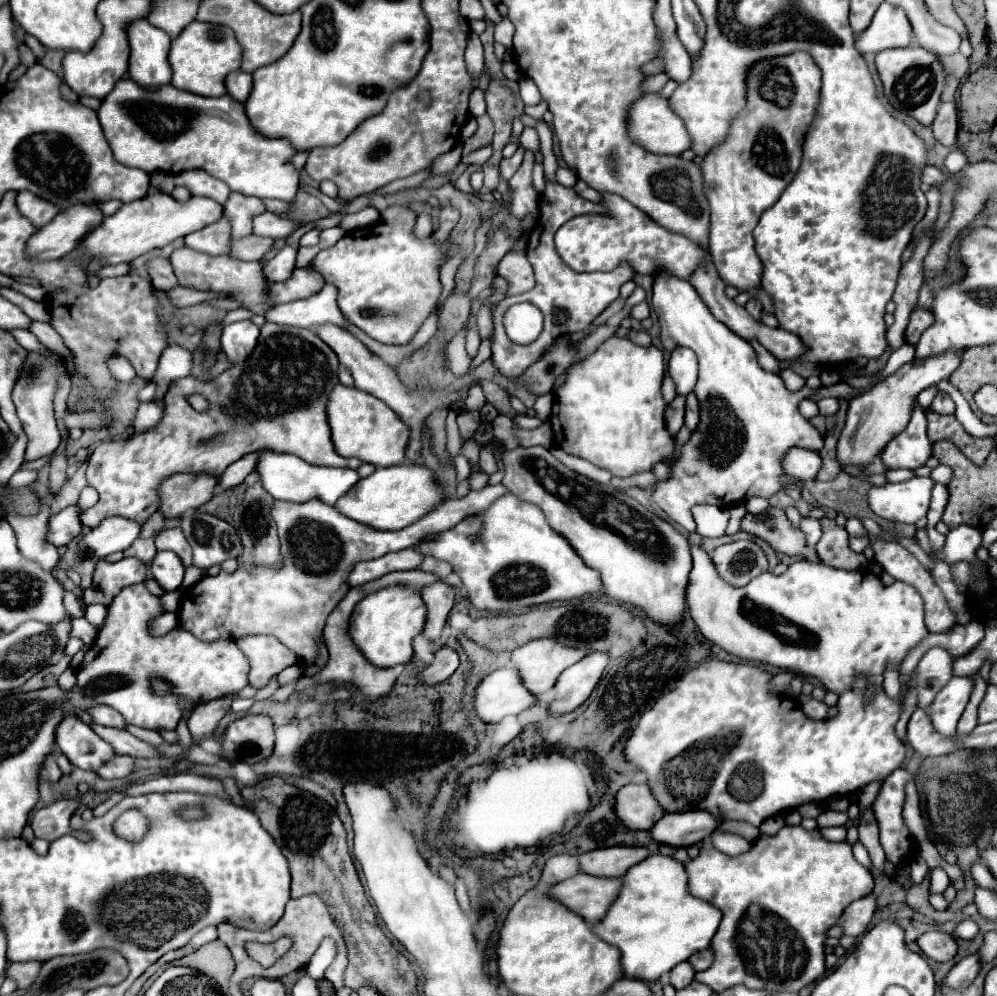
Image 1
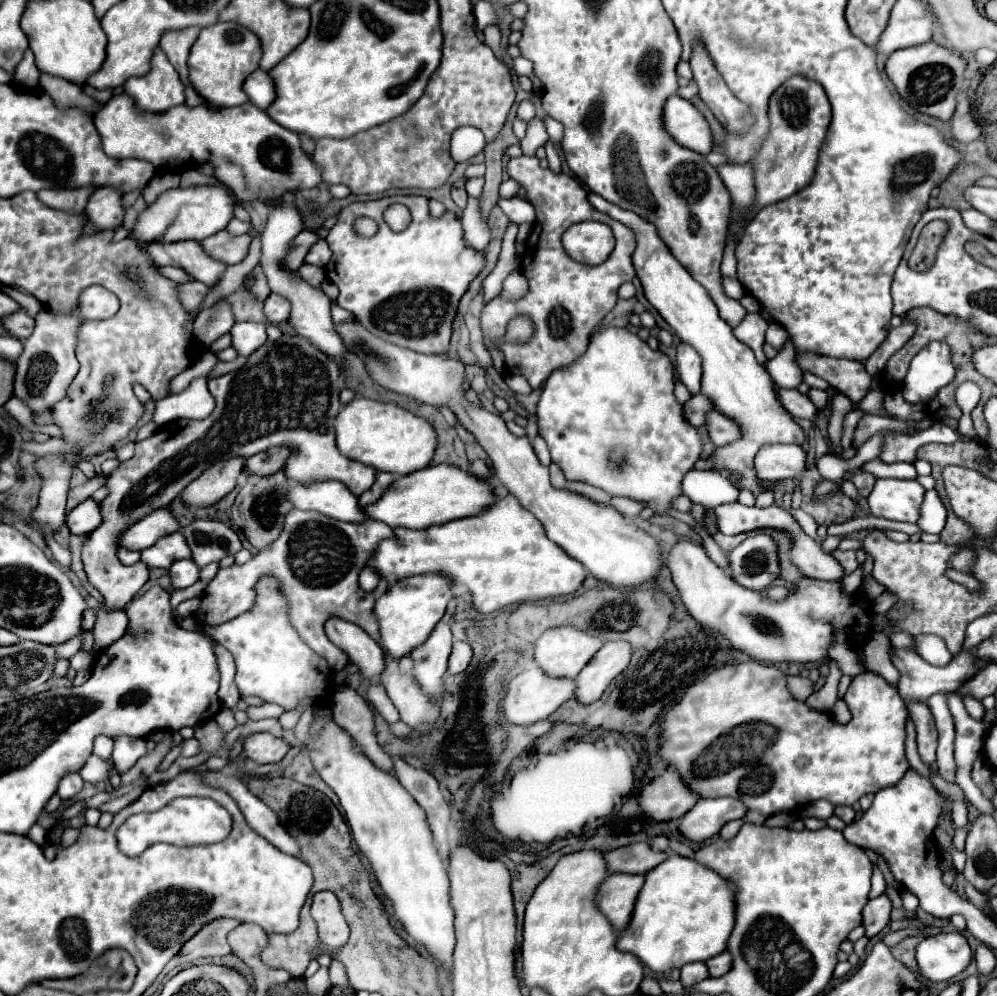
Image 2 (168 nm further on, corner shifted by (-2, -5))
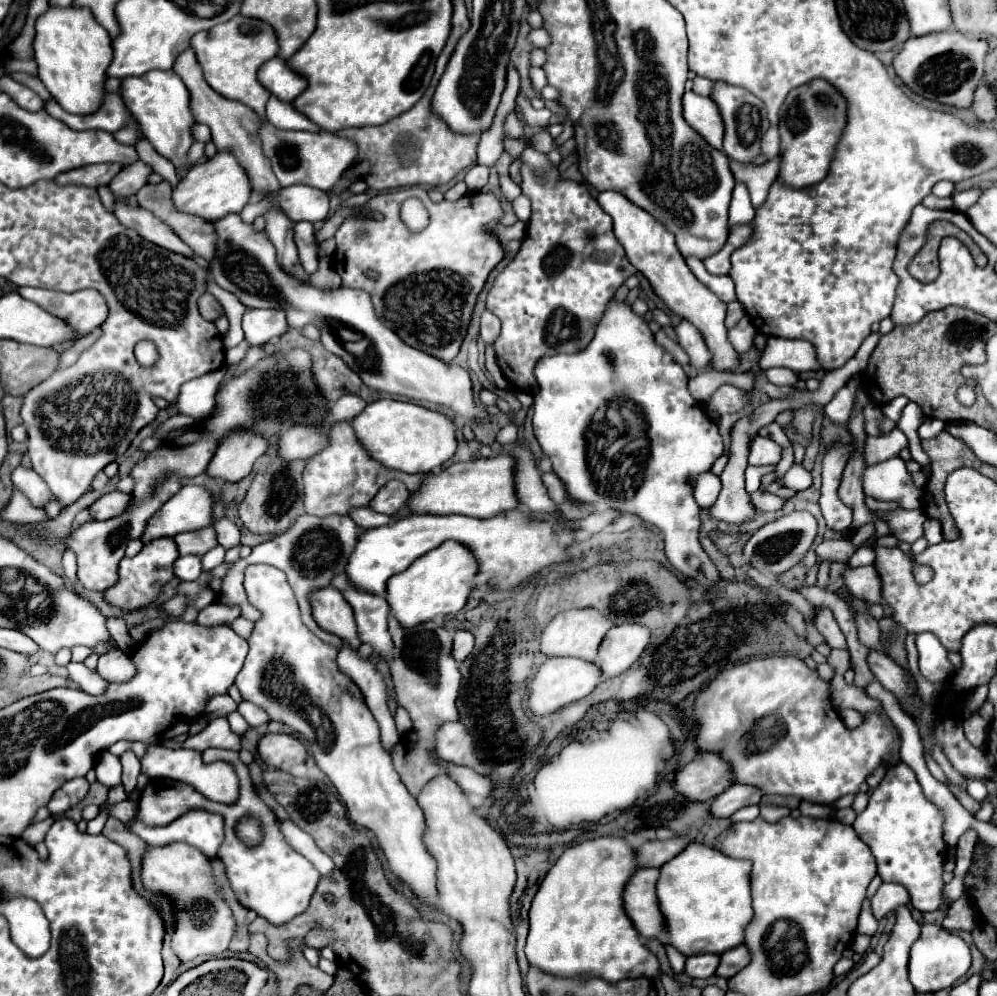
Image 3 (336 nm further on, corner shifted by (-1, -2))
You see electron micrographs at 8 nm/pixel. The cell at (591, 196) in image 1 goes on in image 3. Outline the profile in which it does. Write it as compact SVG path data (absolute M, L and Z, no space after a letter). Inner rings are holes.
M601 191L597 201L603 207L603 211L613 217L615 237L625 247L631 265L649 279L653 291L667 303L667 307L673 313L695 323L695 327L701 331L707 347L713 353L711 365L717 371L735 369L739 365L739 359L737 359L737 351L729 345L727 329L723 325L723 315L725 315L723 305L725 303L721 303L719 297L713 297L713 293L709 293L709 289L705 289L705 285L701 285L691 275L683 255L679 253L679 249L675 245L675 235L671 231L667 231L665 225L661 225L653 215L645 213L641 207L633 205L627 197L623 197L617 191Z

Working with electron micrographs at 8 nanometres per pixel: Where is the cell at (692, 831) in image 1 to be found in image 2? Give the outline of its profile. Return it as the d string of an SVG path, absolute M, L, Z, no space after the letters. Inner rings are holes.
M714 798L698 800L696 806L678 820L678 830L684 838L692 842L704 842L720 832L730 820L738 820L746 814L746 808L738 800Z

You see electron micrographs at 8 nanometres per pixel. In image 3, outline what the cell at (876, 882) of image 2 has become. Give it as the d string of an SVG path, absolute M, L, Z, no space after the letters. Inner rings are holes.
M865 899L863 903L863 909L861 909L861 915L859 915L859 925L857 925L857 933L861 935L873 935L877 931L877 919L873 917L873 911L871 911L871 905L869 901Z

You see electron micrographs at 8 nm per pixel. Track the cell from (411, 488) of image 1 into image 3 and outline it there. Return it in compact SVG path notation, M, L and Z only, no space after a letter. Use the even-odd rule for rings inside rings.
M497 455L491 459L471 459L465 463L455 463L445 471L437 471L423 479L417 493L411 495L409 507L417 513L435 515L471 515L471 517L495 517L519 507L515 491L515 461L511 455Z

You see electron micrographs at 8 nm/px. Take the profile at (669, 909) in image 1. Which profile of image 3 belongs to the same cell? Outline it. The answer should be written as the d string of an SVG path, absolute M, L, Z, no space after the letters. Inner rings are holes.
M689 843L685 847L685 853L679 853L669 865L663 865L661 879L657 883L657 897L661 905L661 913L667 923L667 939L663 943L669 943L677 947L683 955L701 955L701 953L725 953L733 949L735 945L743 943L745 929L753 919L753 907L751 907L751 861L747 859L735 859L729 855L723 855L721 851L701 845L701 843Z

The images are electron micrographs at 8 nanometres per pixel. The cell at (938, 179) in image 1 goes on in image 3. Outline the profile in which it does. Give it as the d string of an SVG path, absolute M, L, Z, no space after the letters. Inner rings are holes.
M969 189L961 191L961 193L953 193L953 209L965 213L977 199L979 199L981 191L979 189Z

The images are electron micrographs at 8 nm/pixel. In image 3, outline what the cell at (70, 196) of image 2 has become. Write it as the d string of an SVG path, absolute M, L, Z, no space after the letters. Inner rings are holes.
M101 163L101 165L85 165L79 169L71 169L65 171L61 175L57 175L57 183L59 185L87 185L87 187L97 187L97 185L109 185L111 179L123 169L125 165L121 163Z

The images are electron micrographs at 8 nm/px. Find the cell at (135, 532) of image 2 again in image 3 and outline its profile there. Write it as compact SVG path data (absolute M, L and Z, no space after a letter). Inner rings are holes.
M185 485L157 511L157 515L149 519L145 537L141 541L173 537L177 533L209 527L213 525L213 505L215 499L205 487Z

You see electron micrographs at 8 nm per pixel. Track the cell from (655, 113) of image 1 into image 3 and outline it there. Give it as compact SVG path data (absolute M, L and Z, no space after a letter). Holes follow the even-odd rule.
M687 91L683 97L683 113L685 119L689 119L689 125L693 125L693 129L697 129L709 141L709 145L713 145L715 149L723 147L725 125L719 107L711 97Z

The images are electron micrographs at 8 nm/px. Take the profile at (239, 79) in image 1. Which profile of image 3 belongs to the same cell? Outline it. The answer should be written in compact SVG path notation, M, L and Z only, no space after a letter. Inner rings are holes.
M273 57L259 69L259 81L281 101L293 101L307 87L307 79L293 71L281 57Z

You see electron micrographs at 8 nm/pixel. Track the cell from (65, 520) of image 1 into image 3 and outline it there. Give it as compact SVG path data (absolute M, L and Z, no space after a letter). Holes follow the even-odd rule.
M113 491L113 493L107 493L103 495L99 501L95 501L89 511L93 515L93 519L113 519L121 513L125 513L131 505L133 497L127 495L127 493L121 493L121 491Z

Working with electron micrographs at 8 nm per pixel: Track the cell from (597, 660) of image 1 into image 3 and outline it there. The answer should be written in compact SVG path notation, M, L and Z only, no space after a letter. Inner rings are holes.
M639 623L611 627L599 649L599 665L605 679L625 673L651 641L651 631Z

